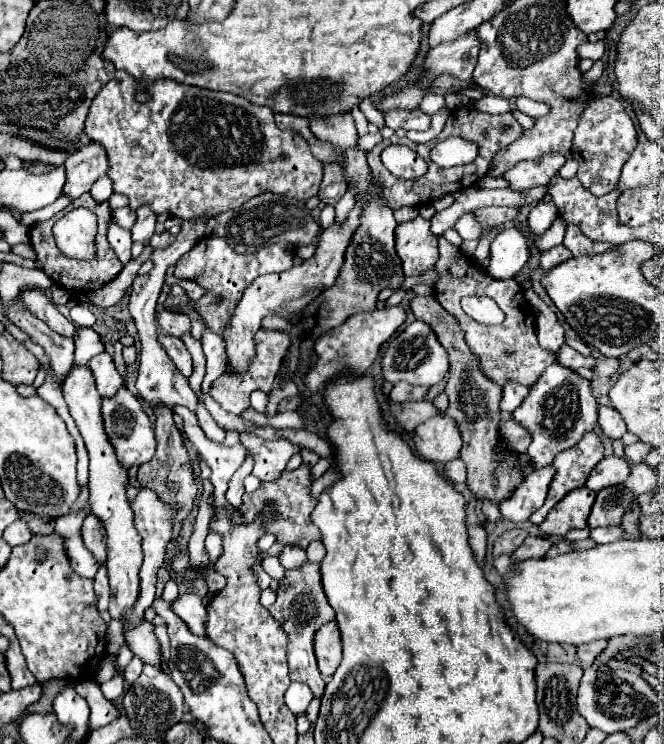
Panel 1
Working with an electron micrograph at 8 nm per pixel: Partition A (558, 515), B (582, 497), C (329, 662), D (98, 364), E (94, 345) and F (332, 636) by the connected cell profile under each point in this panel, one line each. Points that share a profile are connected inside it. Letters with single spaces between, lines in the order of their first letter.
A B
C F
D
E

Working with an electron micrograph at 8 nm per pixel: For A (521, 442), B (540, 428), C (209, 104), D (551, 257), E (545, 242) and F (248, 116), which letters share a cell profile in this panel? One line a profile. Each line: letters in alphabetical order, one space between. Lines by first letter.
A
B
C F
D
E

